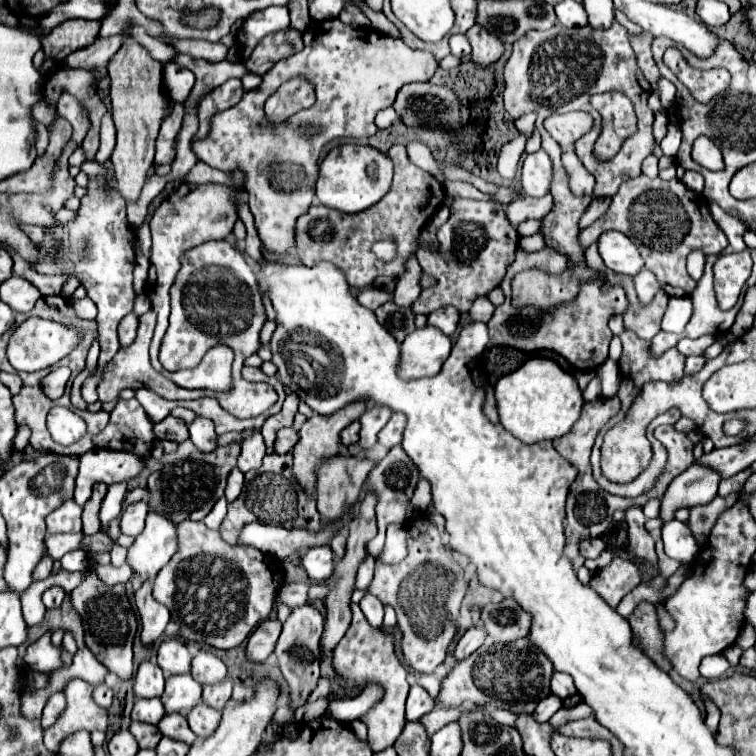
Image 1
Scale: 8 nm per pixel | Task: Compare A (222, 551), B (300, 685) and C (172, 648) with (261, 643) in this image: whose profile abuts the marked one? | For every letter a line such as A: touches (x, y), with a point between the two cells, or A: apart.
A: touches (254, 629)
B: touches (277, 638)
C: apart

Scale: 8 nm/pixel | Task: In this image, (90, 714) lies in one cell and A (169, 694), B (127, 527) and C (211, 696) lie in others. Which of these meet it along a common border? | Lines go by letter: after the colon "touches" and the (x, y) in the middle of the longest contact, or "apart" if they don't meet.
A: apart
B: apart
C: apart

